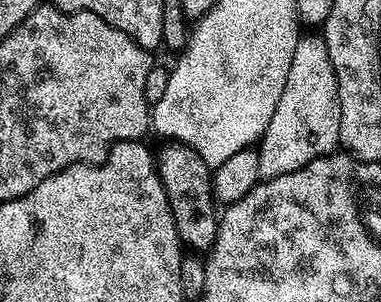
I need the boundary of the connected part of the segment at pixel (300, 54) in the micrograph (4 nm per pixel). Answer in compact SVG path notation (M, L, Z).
M309 31L309 34L298 36L297 46L295 47L295 56L291 58L291 71L287 71L287 83L283 86L283 95L279 95L279 103L275 106L275 115L271 115L271 123L267 123L267 131L263 134L259 144L256 146L257 154L259 155L259 171L262 178L268 179L278 177L279 175L287 175L299 171L307 163L311 163L320 157L328 157L334 152L339 145L339 91L337 90L337 80L335 79L335 71L331 67L331 55L327 55L327 43L324 36L315 34L316 32Z

